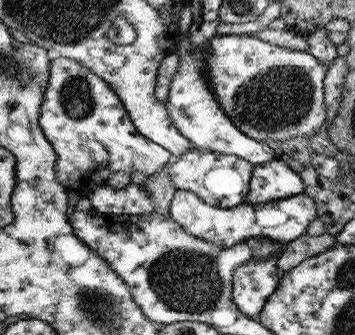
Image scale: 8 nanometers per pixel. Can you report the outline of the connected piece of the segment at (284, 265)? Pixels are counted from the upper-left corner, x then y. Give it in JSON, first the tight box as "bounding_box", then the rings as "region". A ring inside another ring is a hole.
{"bounding_box":[278,233,336,274],"region":[[[323,233],[321,236],[305,234],[296,238],[285,244],[285,249],[278,258],[278,269],[282,274],[287,273],[304,260],[329,250],[335,243],[336,235],[327,233]]]}

